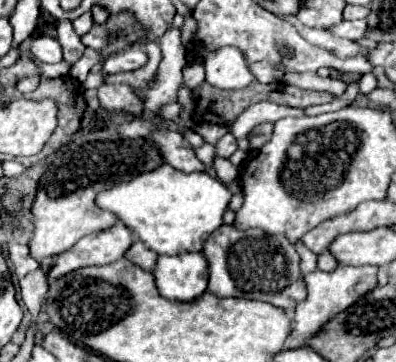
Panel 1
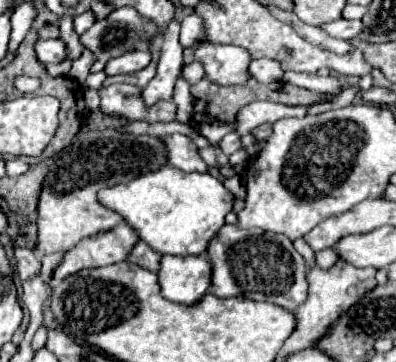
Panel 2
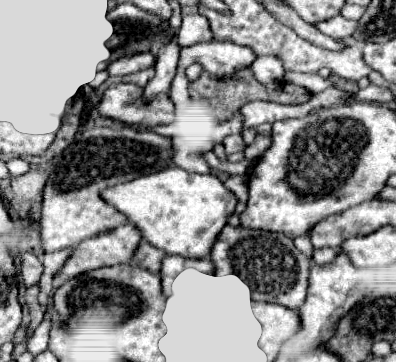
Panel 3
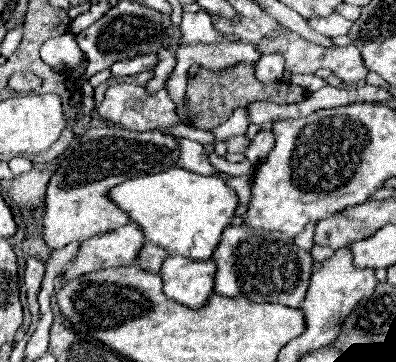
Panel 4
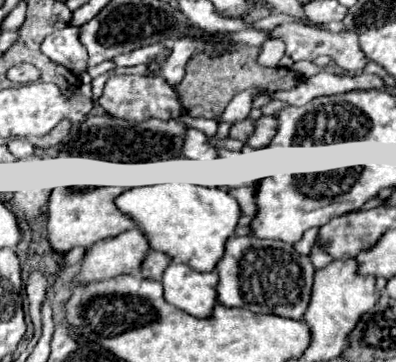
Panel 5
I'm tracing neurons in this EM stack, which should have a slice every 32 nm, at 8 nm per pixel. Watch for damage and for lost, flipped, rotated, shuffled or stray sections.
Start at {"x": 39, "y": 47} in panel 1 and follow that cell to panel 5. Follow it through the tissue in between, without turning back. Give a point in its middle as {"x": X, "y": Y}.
{"x": 63, "y": 46}

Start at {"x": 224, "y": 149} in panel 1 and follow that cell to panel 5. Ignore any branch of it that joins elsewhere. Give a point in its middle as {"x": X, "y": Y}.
{"x": 244, "y": 129}

